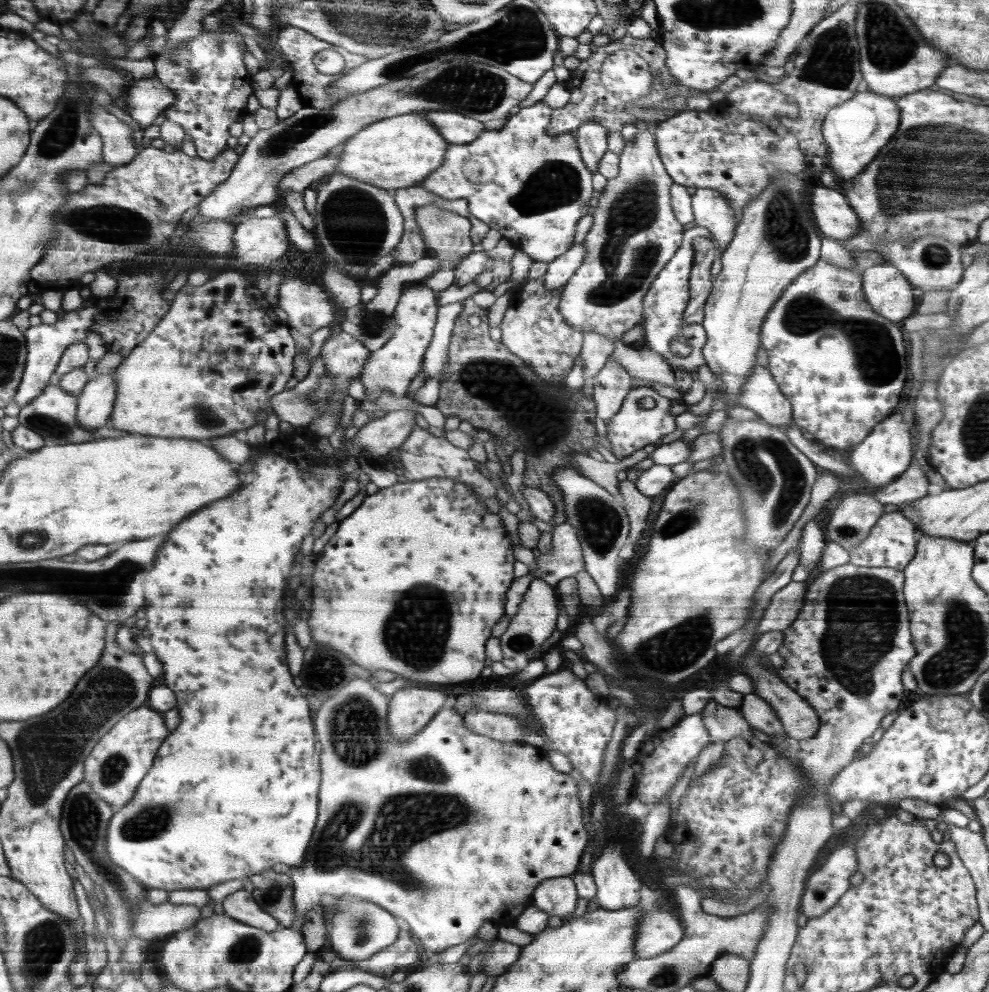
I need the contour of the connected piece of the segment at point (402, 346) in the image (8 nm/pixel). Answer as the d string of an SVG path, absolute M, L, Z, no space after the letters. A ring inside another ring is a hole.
M421 285L408 286L408 291L404 291L397 302L393 316L396 318L396 330L394 335L376 351L372 351L365 360L360 373L360 382L364 385L364 402L375 402L384 389L390 390L393 395L404 396L408 392L410 380L420 372L420 362L431 346L430 340L433 337L435 324L438 322L439 306L436 303L436 292Z

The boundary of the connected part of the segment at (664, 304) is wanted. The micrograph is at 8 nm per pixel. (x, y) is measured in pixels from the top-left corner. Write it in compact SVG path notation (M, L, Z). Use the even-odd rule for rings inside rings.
M692 227L684 232L683 247L672 256L670 262L666 264L662 271L659 272L658 278L651 284L646 298L643 299L643 319L640 320L640 325L644 328L644 336L646 337L647 347L656 351L663 359L676 370L685 370L687 372L697 371L697 368L706 365L706 359L703 356L704 346L707 339L707 334L702 323L691 323L685 325L683 319L684 310L690 300L689 295L689 278L691 275L694 250L692 243L696 238L706 238L713 240L712 233L704 227ZM681 336L686 339L690 345L691 353L688 356L676 356L670 350L670 343Z

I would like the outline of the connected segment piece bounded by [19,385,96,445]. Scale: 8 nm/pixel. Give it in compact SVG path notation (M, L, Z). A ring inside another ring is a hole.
M51 385L42 396L22 408L19 417L24 426L39 432L46 440L58 440L60 445L90 442L92 438L96 438L96 434L83 425L80 428L78 414L79 397L62 389L60 385Z

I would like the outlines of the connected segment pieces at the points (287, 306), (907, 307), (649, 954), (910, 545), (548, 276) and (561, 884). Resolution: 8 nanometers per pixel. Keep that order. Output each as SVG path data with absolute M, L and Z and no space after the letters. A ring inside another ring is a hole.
M300 278L282 279L278 290L279 307L288 313L293 329L309 336L322 326L332 328L338 316L337 306L332 304L330 293L316 283L304 284Z
M878 264L863 273L863 292L871 307L892 322L904 320L914 312L914 296L908 279L892 264Z
M652 909L643 916L638 940L636 940L635 958L649 959L678 946L685 938L682 922L669 913Z
M902 512L884 513L875 522L866 540L849 551L849 562L868 568L888 567L903 570L918 554L918 544L916 538L914 538L916 531L914 521L904 516Z
M576 244L576 247L568 249L568 252L564 252L558 259L551 260L543 276L544 288L552 290L563 287L582 264L585 256L584 244Z
M569 876L545 880L535 888L534 906L549 916L568 918L576 908L576 887Z

